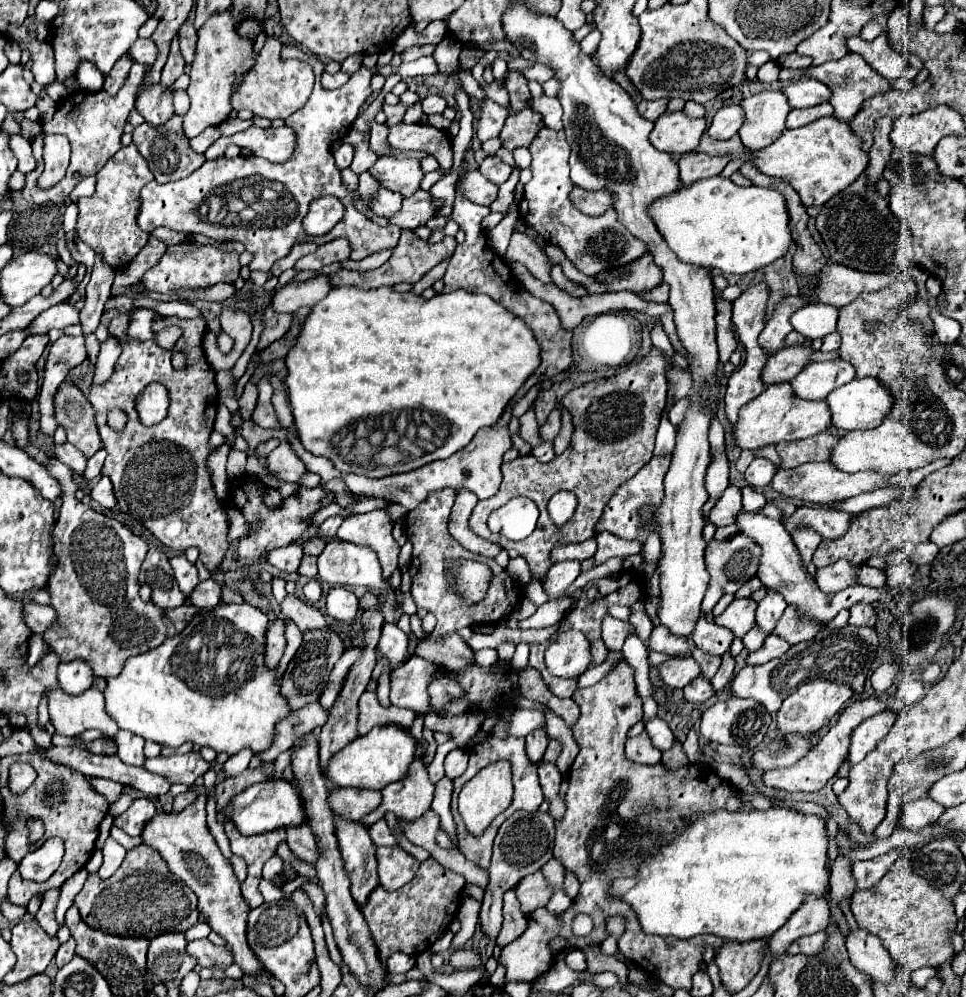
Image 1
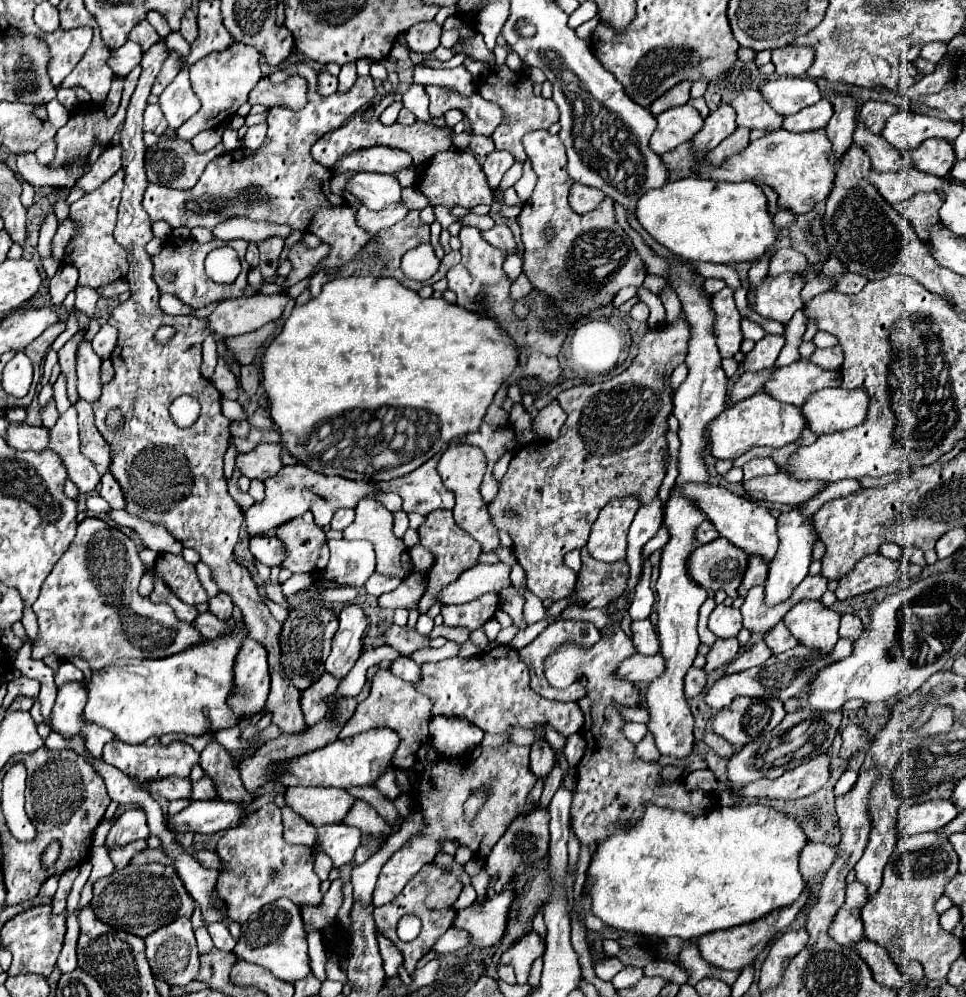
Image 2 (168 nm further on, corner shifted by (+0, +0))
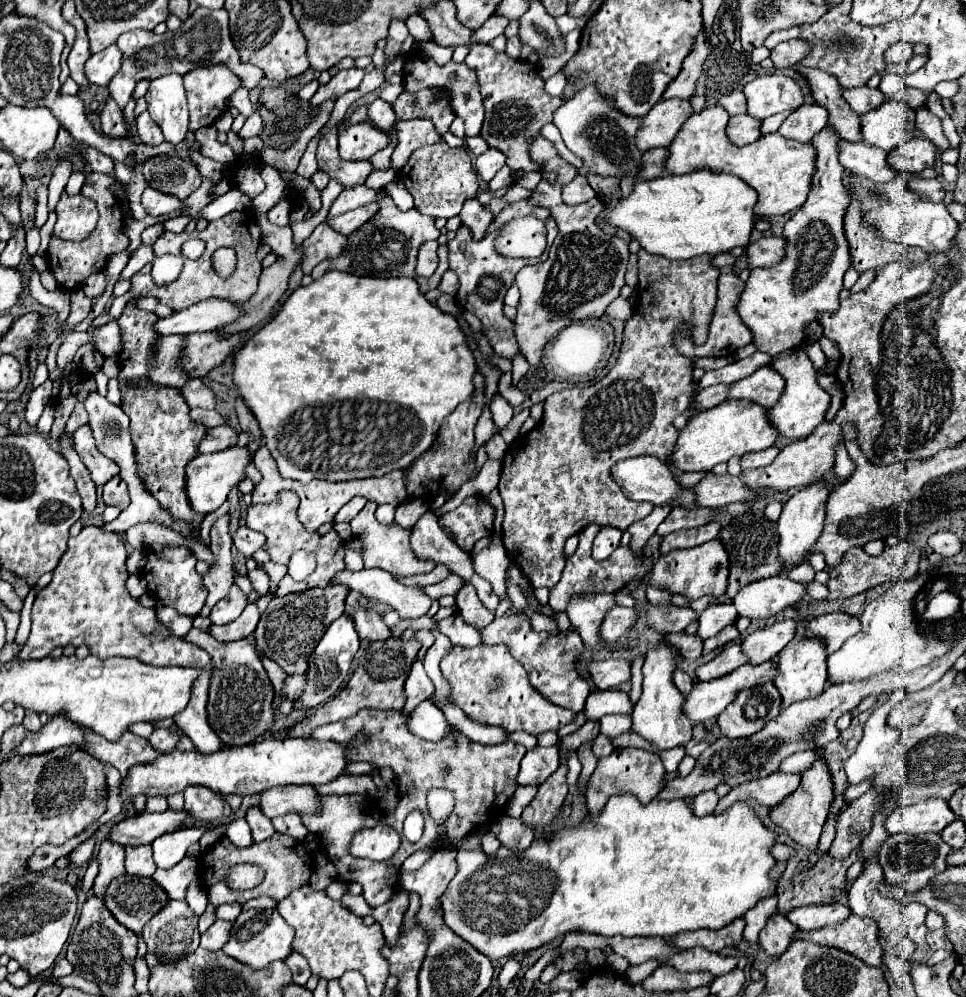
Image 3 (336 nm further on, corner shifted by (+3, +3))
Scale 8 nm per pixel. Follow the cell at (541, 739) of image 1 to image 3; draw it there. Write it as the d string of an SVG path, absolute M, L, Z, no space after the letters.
M536 746L526 752L526 756L520 762L518 772L518 786L540 786L556 768L560 766L558 760L558 748L542 748Z

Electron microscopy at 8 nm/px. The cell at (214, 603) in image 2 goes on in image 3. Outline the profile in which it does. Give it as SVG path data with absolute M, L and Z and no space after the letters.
M234 584L234 586L230 588L230 594L212 608L210 620L212 620L214 624L220 624L220 626L230 624L230 622L234 622L234 620L242 614L242 610L246 608L246 604L248 604L246 594Z

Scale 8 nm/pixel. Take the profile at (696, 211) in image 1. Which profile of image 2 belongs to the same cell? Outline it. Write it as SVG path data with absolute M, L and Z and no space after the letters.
M687 177L667 181L661 189L647 191L637 201L637 221L663 247L685 261L743 263L757 261L777 241L767 197L755 183L727 183Z

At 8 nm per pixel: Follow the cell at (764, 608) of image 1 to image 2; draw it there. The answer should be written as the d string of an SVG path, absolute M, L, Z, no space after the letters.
M797 509L789 513L781 513L781 517L777 519L777 531L779 531L781 545L775 559L769 565L769 577L765 581L765 605L769 607L775 607L777 603L783 603L785 599L789 599L795 587L807 577L809 563L811 563L811 549L817 539L815 529L807 523L807 517L803 517Z

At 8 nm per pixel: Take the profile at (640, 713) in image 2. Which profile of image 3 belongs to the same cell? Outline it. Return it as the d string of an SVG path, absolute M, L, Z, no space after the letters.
M596 690L586 700L586 716L592 720L600 720L606 714L630 714L632 704L626 692L620 690Z

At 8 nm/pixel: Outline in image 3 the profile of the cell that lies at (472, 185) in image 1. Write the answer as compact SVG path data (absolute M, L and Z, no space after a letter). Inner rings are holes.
M444 140L412 152L410 174L408 174L408 162L406 162L406 166L400 170L400 180L406 184L408 192L412 194L414 208L432 218L458 216L464 200L474 198L478 194L478 176L472 168L468 150L450 148ZM408 178L410 178L410 184L408 184Z

